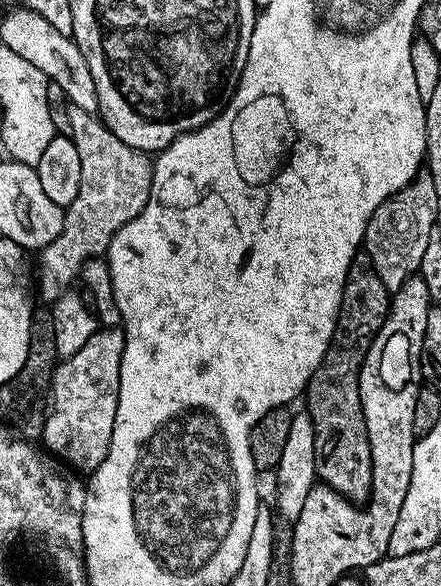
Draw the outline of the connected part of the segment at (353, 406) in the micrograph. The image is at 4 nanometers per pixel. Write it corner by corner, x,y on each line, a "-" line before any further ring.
357,255
342,283
332,342
328,344
322,363
308,380
306,390
306,411
314,423
316,440
316,476
353,503
372,496
372,448
360,402
360,372
378,331
388,318
389,304
390,291
382,279
378,279
372,260
367,255

